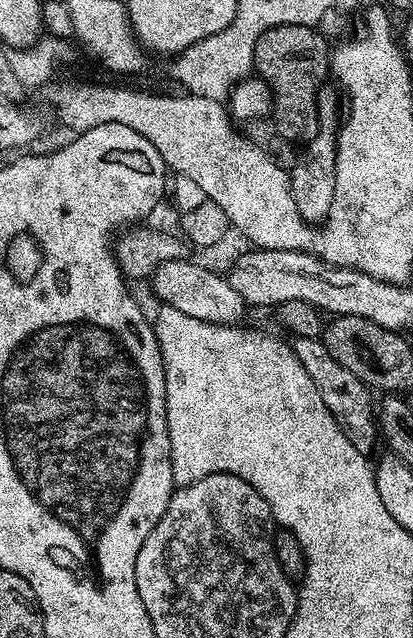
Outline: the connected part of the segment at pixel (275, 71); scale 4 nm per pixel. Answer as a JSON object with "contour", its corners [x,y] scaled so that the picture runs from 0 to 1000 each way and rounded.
{"contour":[[[751,39],[663,42],[627,58],[615,74],[617,113],[659,144],[654,183],[668,188],[666,207],[709,224],[741,224],[775,204],[770,149],[785,119],[799,114],[799,69],[775,49]]]}

